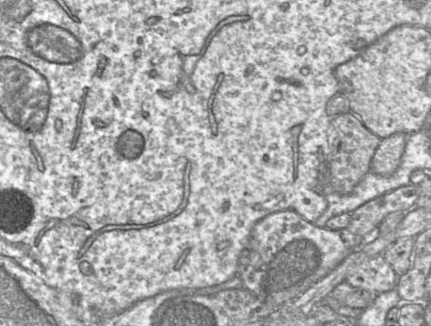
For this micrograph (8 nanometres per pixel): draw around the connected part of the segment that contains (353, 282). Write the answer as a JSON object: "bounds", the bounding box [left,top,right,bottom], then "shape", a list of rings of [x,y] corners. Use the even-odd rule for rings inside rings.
{"bounds":[345,255,399,293],"shape":[[[383,255],[371,257],[347,274],[345,281],[355,289],[384,293],[395,289],[399,278]]]}

